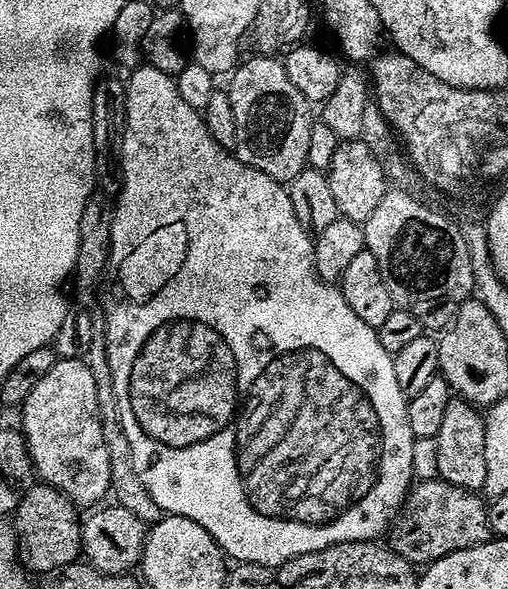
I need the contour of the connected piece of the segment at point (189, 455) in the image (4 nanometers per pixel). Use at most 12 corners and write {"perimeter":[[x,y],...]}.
{"perimeter":[[125,81],[99,298],[141,485],[226,558],[415,481],[288,188]]}

